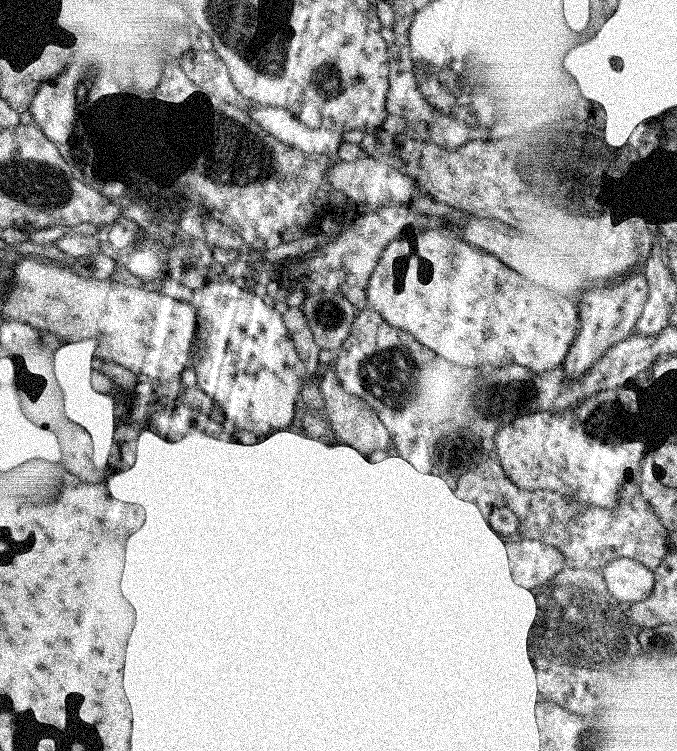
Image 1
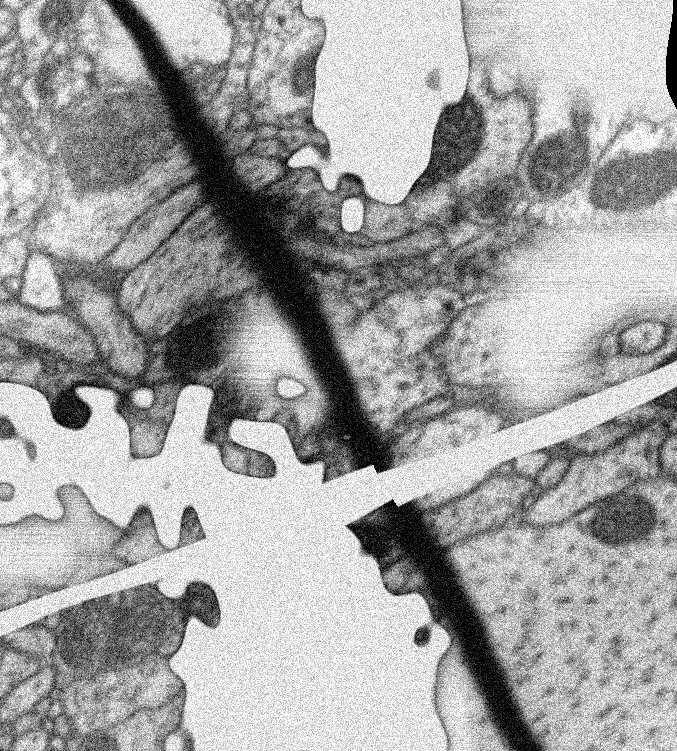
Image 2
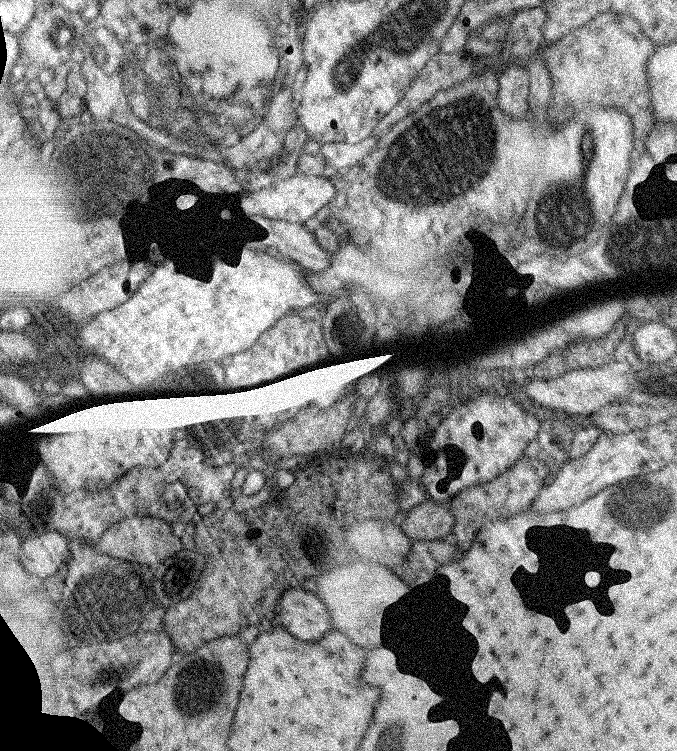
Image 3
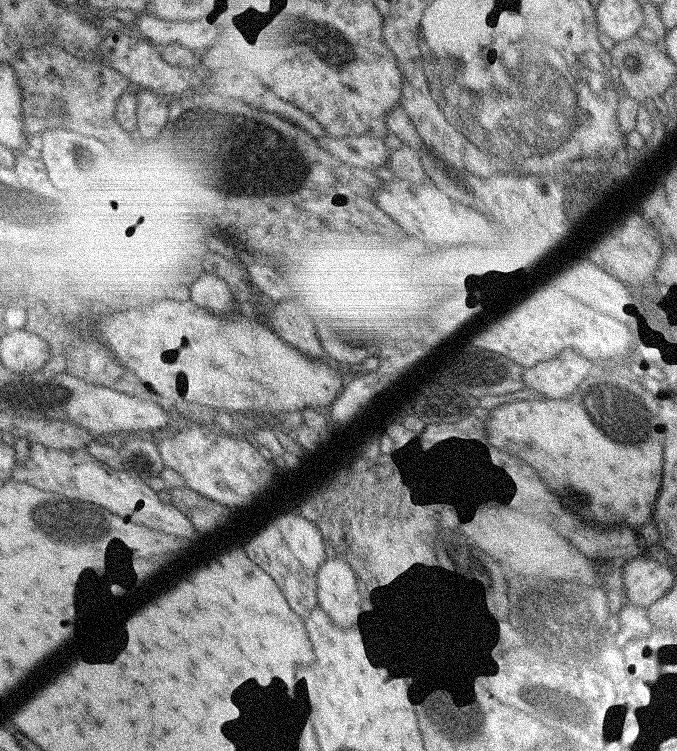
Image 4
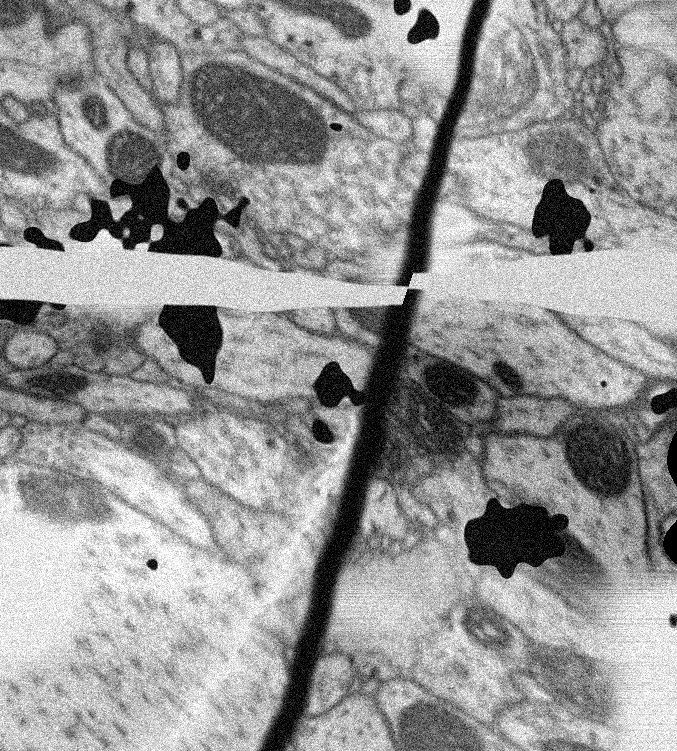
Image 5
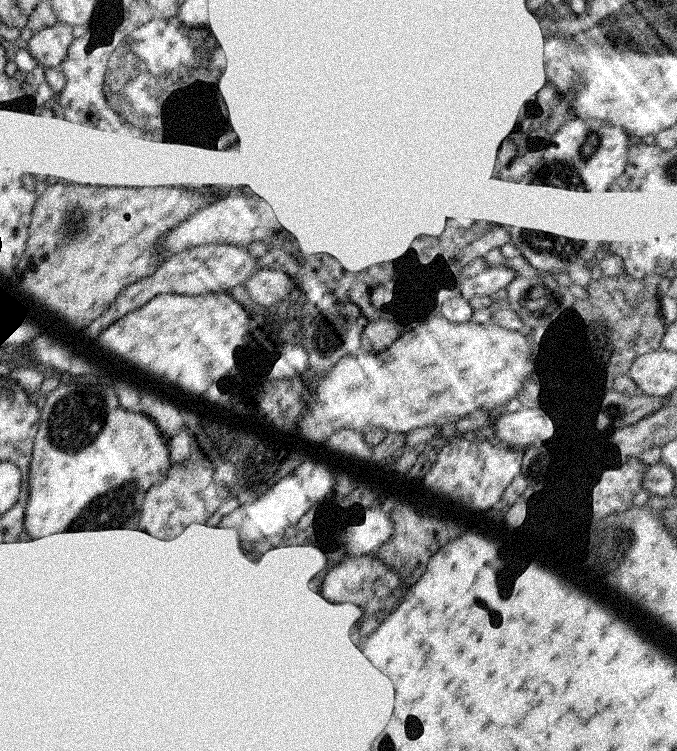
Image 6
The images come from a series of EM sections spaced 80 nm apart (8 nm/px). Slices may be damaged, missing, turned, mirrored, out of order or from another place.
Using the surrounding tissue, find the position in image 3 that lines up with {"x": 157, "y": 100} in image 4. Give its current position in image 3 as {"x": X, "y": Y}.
{"x": 506, "y": 81}

